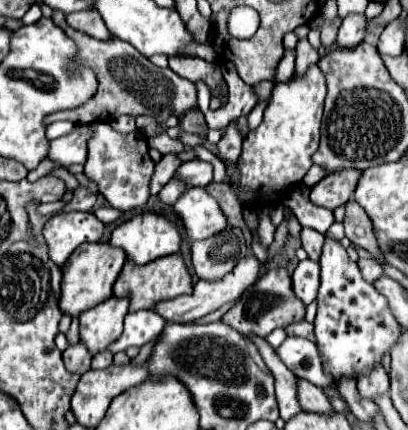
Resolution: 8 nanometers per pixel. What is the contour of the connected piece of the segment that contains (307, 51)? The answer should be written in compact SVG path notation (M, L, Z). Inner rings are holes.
M299 39L295 51L297 51L297 65L295 65L295 71L297 71L297 73L303 73L303 71L307 69L307 65L317 63L319 57L321 57L319 51L309 45L307 39Z

